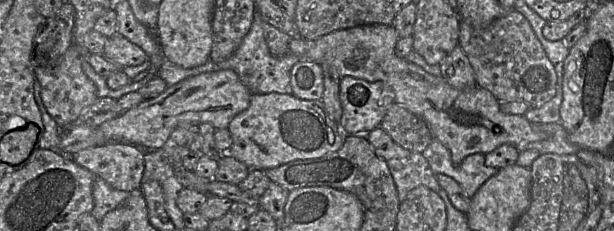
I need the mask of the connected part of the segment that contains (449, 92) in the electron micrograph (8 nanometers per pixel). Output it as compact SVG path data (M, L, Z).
M361 25L349 29L340 29L315 40L308 40L299 35L292 37L290 53L303 61L330 63L340 76L352 76L369 82L382 81L391 90L394 102L403 106L423 119L428 125L435 140L441 142L451 152L454 165L458 166L469 155L474 153L487 154L503 144L517 148L531 142L542 141L547 134L538 129L525 116L509 115L500 110L500 101L488 90L478 85L459 89L450 85L444 78L427 73L420 66L400 58L395 54L395 45L399 39L396 29L389 25Z

